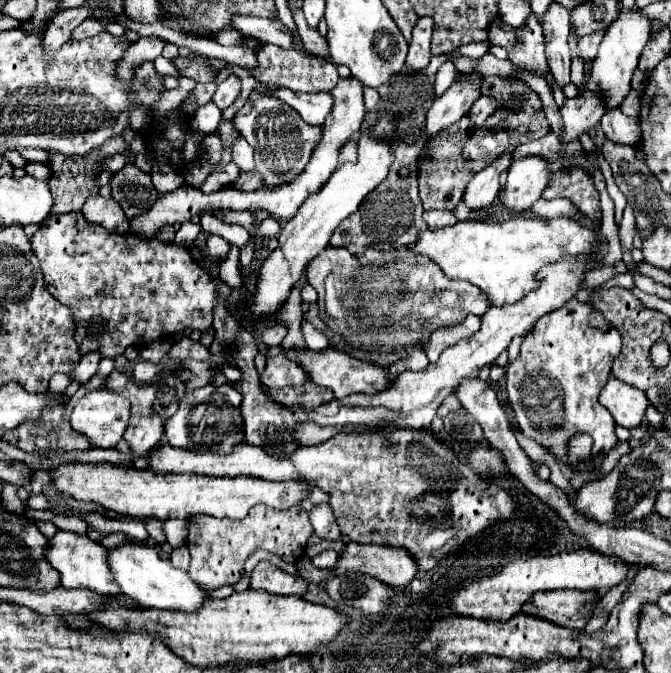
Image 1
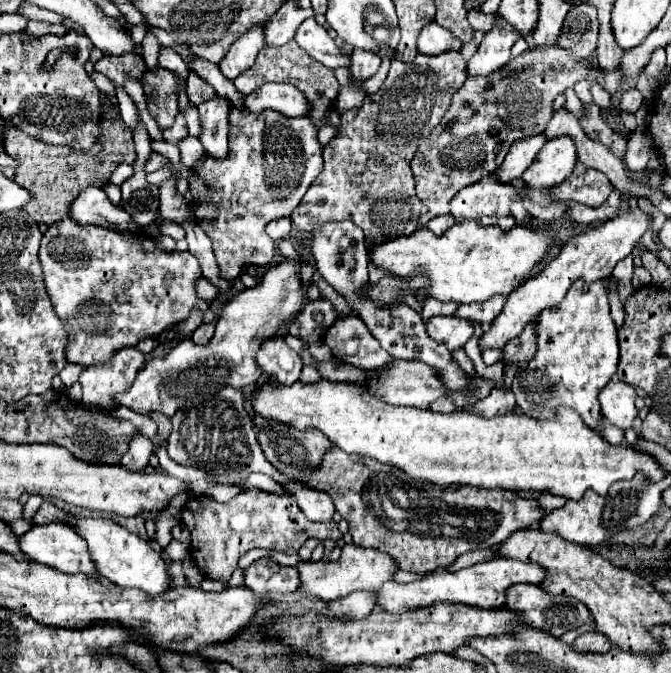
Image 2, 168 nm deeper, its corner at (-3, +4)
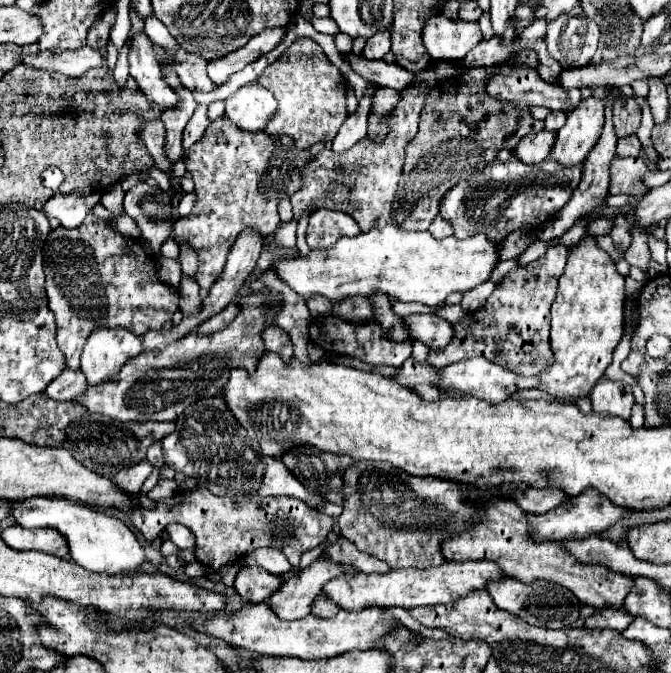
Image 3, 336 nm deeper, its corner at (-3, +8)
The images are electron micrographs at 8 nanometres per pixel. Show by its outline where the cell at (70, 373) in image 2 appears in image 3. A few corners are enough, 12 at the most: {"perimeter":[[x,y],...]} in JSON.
{"perimeter":[[66,368],[46,388],[54,400],[82,394],[86,378],[80,370]]}

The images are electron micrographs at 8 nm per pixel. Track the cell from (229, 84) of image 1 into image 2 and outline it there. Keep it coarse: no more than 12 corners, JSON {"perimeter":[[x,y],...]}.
{"perimeter":[[230,102],[198,106],[200,142],[214,160],[228,158]]}

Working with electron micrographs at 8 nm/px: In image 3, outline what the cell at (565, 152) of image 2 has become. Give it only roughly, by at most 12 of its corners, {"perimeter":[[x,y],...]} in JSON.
{"perimeter":[[582,100],[550,158],[584,162],[604,126],[604,100]]}

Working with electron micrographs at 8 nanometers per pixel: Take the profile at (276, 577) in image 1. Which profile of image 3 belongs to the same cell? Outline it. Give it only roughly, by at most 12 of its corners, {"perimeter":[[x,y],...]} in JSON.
{"perimeter":[[242,566],[236,592],[266,602],[280,578],[258,566]]}

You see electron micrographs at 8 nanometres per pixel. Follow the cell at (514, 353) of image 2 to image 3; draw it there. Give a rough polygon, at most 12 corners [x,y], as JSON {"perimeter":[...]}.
{"perimeter":[[568,248],[510,270],[428,364],[484,356],[550,368],[550,306]]}

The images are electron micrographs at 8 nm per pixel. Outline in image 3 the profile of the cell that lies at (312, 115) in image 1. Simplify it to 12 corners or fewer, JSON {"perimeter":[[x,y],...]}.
{"perimeter":[[258,82],[224,100],[240,130],[262,130],[274,114],[274,96]]}

